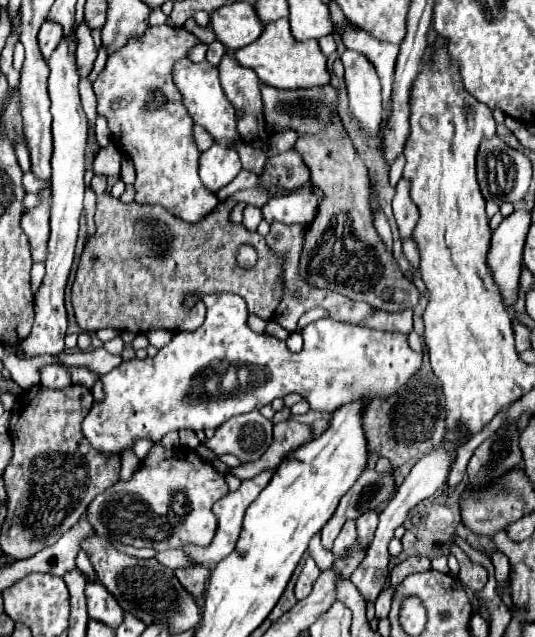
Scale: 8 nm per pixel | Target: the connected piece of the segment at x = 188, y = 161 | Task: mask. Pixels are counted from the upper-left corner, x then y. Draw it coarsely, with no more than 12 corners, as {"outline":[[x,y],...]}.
{"outline":[[147,29],[93,89],[137,171],[135,201],[197,223],[193,119],[169,77],[197,37]]}

